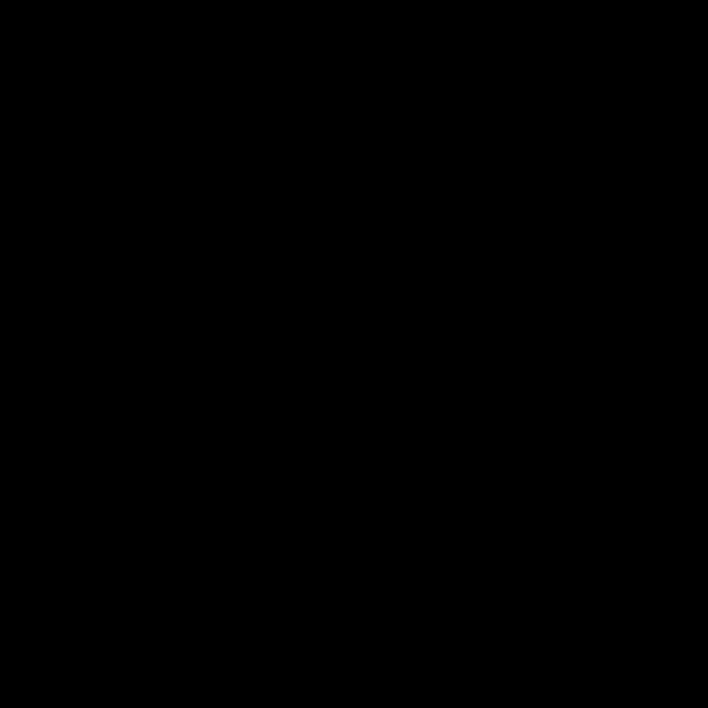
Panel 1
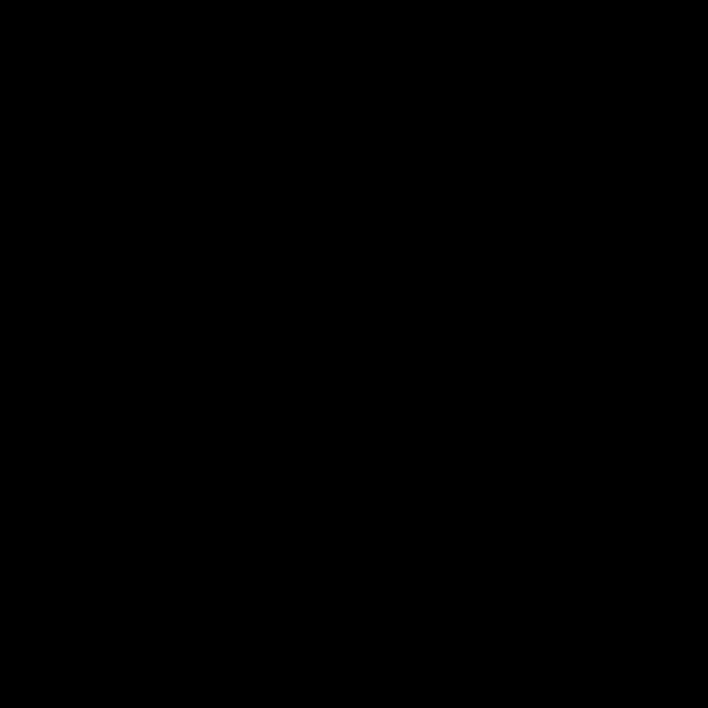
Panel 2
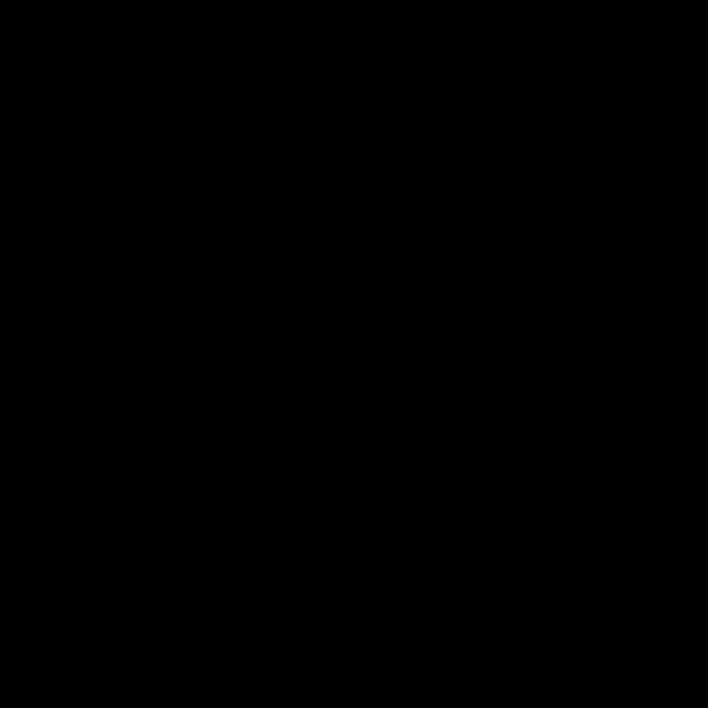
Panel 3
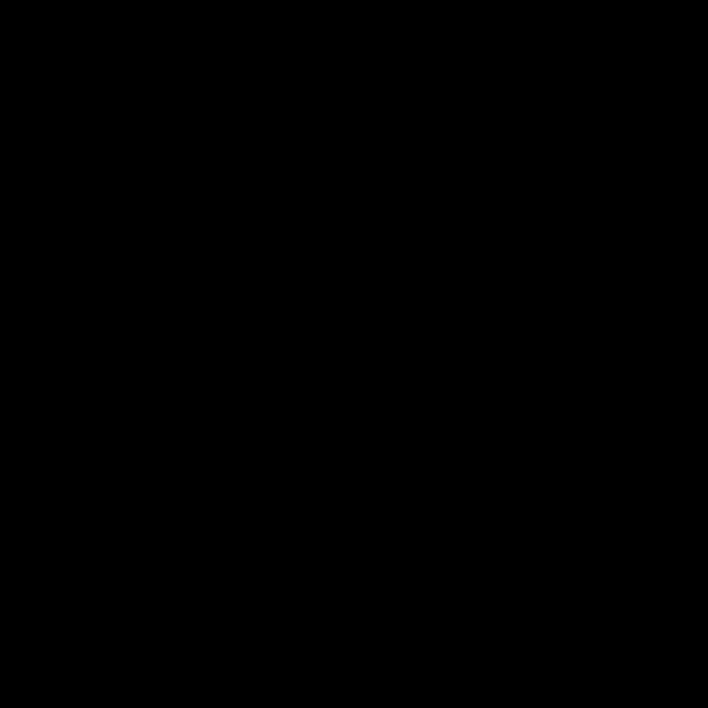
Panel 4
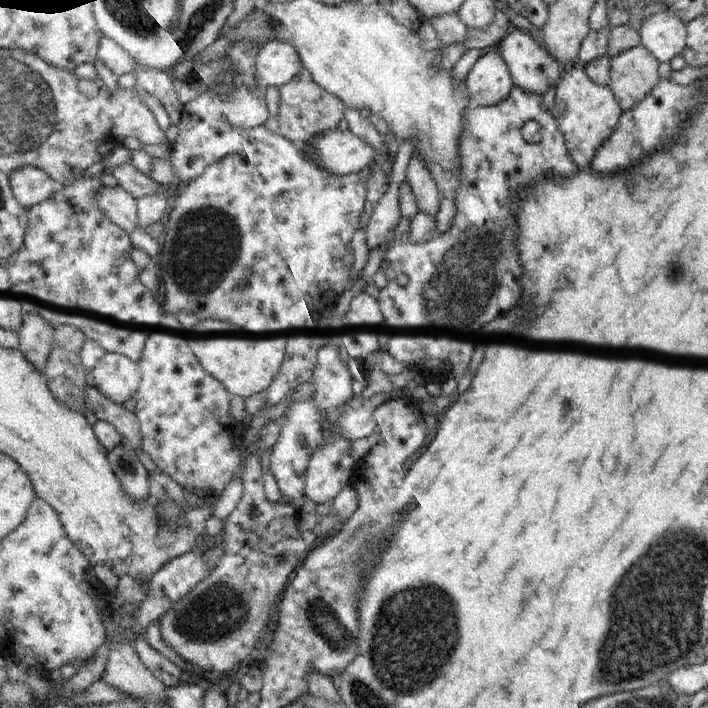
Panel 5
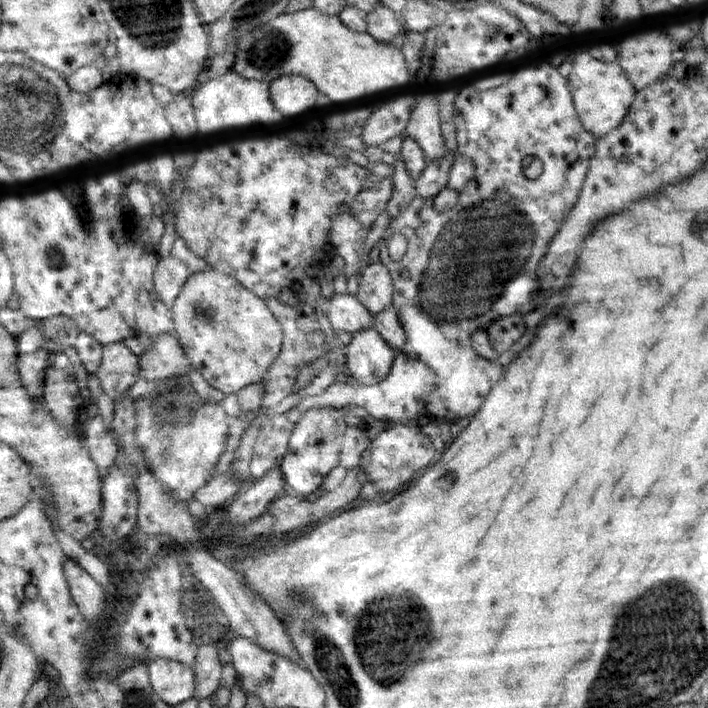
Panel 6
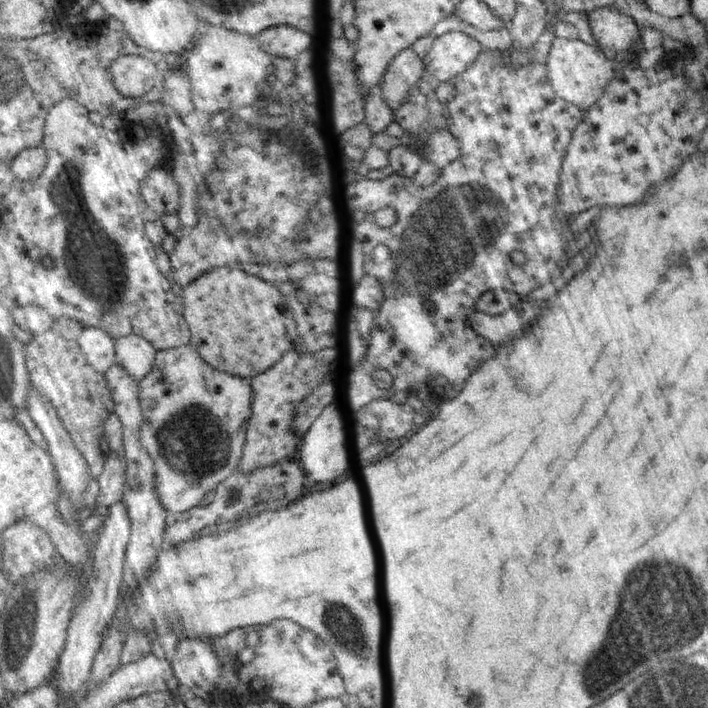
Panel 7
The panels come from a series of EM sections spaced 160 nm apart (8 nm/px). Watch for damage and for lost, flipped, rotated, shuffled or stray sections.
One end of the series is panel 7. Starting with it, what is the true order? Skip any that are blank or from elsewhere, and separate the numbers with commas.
7, 6, 5

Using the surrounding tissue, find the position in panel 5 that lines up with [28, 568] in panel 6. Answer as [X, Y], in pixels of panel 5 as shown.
[39, 585]

